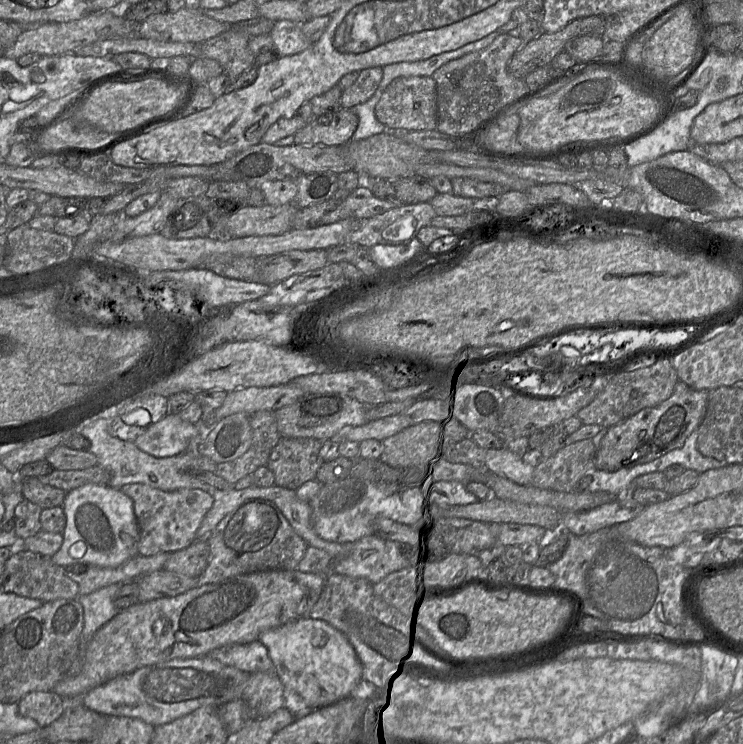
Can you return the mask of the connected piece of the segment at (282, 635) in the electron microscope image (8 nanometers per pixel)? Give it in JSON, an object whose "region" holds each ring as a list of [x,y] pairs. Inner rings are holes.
{"region":[[[305,617],[263,632],[258,639],[267,649],[284,689],[284,706],[295,718],[352,695],[363,680],[363,668],[348,638],[325,621]]]}

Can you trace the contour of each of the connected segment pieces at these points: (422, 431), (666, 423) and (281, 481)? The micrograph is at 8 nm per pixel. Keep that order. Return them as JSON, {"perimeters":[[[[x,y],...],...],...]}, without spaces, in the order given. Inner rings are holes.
{"perimeters":[[[[431,421],[411,424],[381,441],[379,460],[400,469],[432,466],[437,462],[438,450],[444,441],[444,428]]],[[[678,381],[672,395],[660,404],[640,410],[608,428],[595,456],[595,468],[615,472],[622,468],[651,462],[681,448],[690,434],[701,424],[707,410],[708,392],[694,390]]],[[[282,438],[271,449],[266,466],[274,475],[277,486],[296,490],[305,482],[315,479],[317,471],[324,463],[320,457],[321,441],[314,438]]]]}

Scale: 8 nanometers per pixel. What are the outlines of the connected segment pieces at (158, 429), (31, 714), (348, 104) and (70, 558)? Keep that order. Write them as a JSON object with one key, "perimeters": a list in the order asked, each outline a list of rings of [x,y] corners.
{"perimeters":[[[[168,413],[145,428],[134,444],[149,455],[165,458],[186,451],[190,440],[199,432],[200,424],[184,421],[178,414]]],[[[53,691],[30,692],[19,702],[19,713],[46,727],[64,713],[62,697]]],[[[383,67],[361,70],[353,85],[342,91],[341,107],[351,108],[369,100],[376,92],[383,77]]],[[[85,484],[67,492],[62,507],[66,525],[62,546],[50,557],[53,563],[62,567],[77,563],[117,567],[138,555],[139,527],[133,501],[120,489]]]]}

